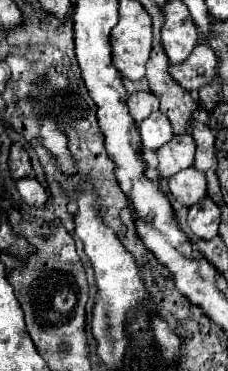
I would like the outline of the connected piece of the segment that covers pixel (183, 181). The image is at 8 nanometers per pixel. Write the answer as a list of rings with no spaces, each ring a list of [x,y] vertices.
[[[189,167],[179,171],[177,175],[169,177],[169,191],[171,195],[185,207],[191,207],[201,197],[207,195],[207,181],[201,171]]]

